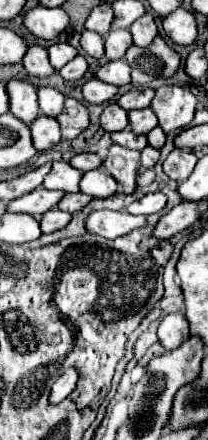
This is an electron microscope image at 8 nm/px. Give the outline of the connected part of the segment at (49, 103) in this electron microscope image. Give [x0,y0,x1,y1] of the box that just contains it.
[38,88,64,118]

